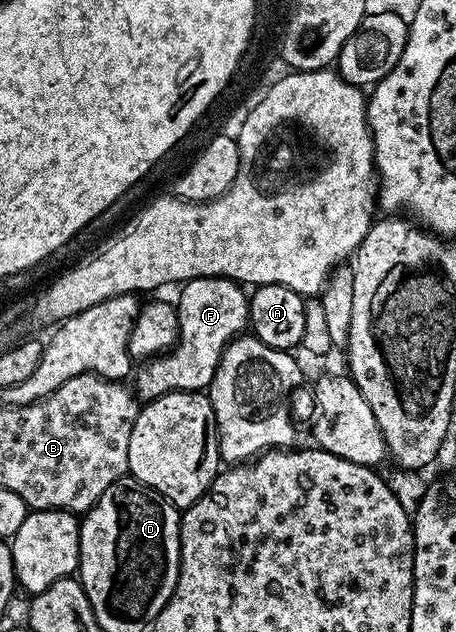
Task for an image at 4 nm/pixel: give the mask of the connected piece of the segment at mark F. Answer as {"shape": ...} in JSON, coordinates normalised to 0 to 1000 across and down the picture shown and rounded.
{"shape":[[[434,438],[395,457],[401,459],[388,475],[393,536],[373,555],[316,570],[307,584],[303,579],[292,616],[307,636],[333,634],[364,622],[452,617],[480,584],[480,570],[498,544],[544,519],[544,465],[533,465],[535,459],[504,438]]]}

